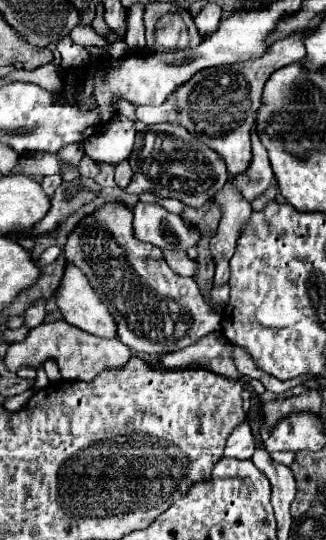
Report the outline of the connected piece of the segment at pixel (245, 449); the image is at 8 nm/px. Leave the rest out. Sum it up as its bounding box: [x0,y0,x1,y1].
[224,421,256,459]

